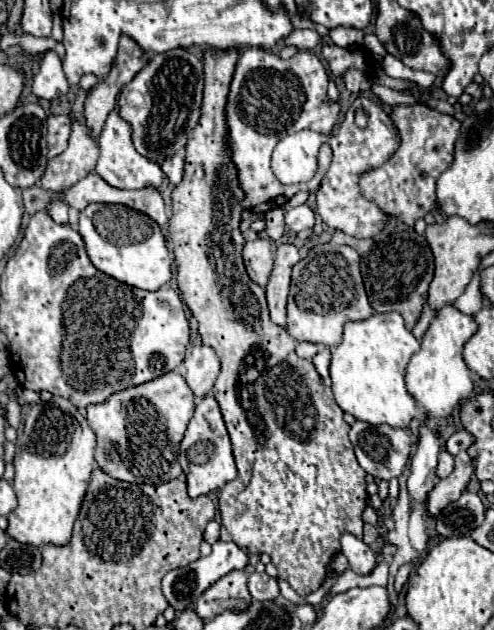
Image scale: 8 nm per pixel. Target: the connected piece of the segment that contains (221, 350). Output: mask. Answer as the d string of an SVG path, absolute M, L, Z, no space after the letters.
M239 48L203 52L205 88L201 118L185 146L187 154L183 180L175 186L171 196L173 216L169 220L169 240L173 244L175 262L179 264L177 282L181 296L199 322L203 344L213 346L221 360L221 372L213 392L221 406L231 442L251 446L251 450L255 450L255 460L259 462L251 468L251 480L243 492L233 498L219 500L221 538L227 542L233 540L239 548L247 548L249 554L269 554L271 562L279 570L279 578L287 580L299 596L307 596L321 586L331 556L341 550L341 534L351 532L357 538L363 536L361 514L367 506L367 484L365 472L359 468L347 436L349 424L343 420L343 410L335 404L331 388L321 384L321 376L317 374L313 362L295 354L297 342L287 334L287 330L269 320L265 290L249 278L243 266L241 250L245 246L245 238L239 230L241 214L245 210L241 206L243 190L239 188L237 168L231 160L225 114L227 92L235 74L237 58Z

